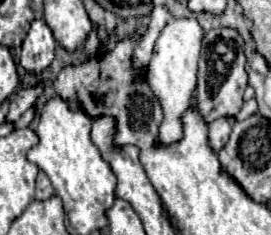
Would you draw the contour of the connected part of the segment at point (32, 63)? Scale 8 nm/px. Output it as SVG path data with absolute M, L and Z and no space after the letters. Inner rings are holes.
M34 20L28 36L22 42L20 66L30 74L42 74L54 60L56 40L44 20Z

